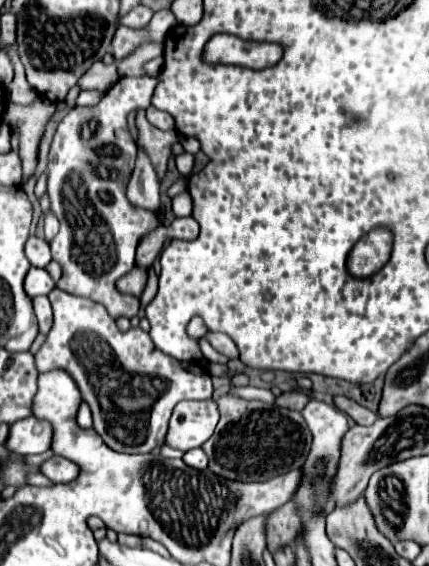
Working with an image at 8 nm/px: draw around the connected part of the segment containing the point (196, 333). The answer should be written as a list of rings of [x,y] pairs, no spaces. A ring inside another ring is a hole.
[[[193,317],[191,323],[189,323],[189,327],[187,327],[187,335],[199,339],[199,337],[203,337],[205,333],[207,333],[207,329],[205,329],[203,321],[199,321],[199,317]]]

